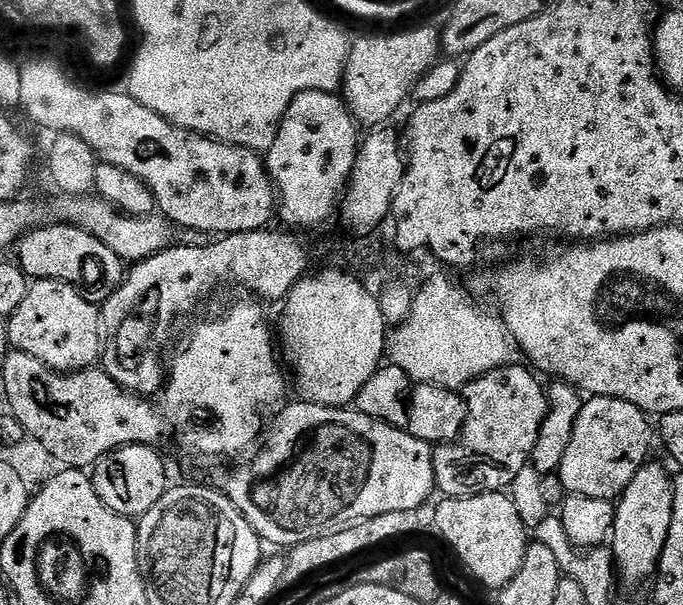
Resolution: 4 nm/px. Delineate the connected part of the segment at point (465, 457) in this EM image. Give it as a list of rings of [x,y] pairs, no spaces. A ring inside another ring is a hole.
[[[513,362],[505,367],[495,368],[482,374],[482,378],[464,385],[462,395],[468,411],[464,429],[455,440],[439,445],[432,453],[436,488],[444,491],[445,497],[504,492],[511,489],[514,478],[518,478],[518,470],[529,467],[534,442],[538,442],[538,430],[542,430],[542,422],[548,413],[548,393],[545,385],[536,381],[538,376],[535,371],[527,367],[519,368],[518,364]]]

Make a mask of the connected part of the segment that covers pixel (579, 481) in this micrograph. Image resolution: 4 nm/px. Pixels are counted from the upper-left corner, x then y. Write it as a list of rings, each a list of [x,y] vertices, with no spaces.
[[[594,396],[585,399],[580,406],[578,422],[574,422],[574,434],[570,434],[570,446],[566,450],[566,458],[562,458],[559,470],[560,481],[565,493],[586,498],[602,498],[615,501],[630,486],[634,474],[649,459],[648,451],[652,448],[654,428],[648,425],[649,417],[638,406],[630,402],[622,402],[618,398]]]

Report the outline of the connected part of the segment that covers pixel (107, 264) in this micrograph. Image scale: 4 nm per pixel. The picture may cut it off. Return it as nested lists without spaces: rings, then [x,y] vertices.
[[[63,222],[45,223],[24,233],[15,245],[15,259],[20,269],[33,281],[61,280],[79,288],[91,304],[103,305],[113,288],[119,288],[126,275],[125,261],[110,246],[102,246],[94,234]]]

